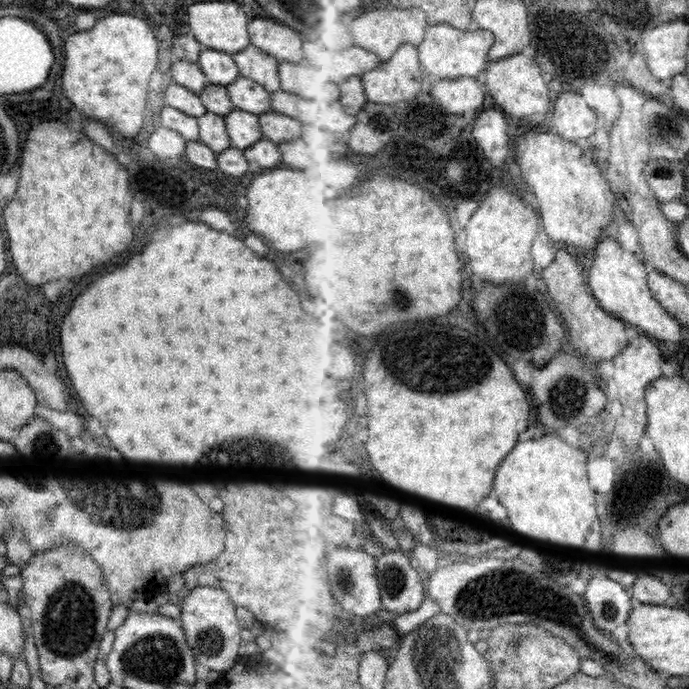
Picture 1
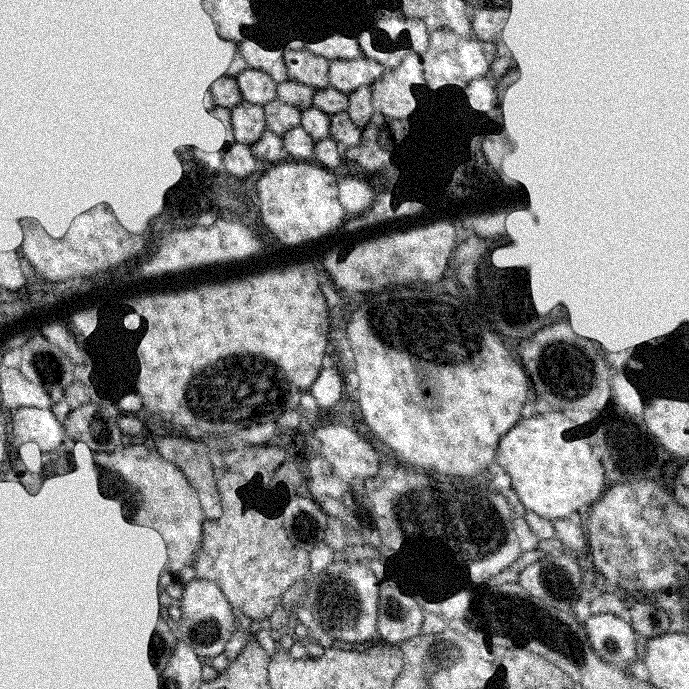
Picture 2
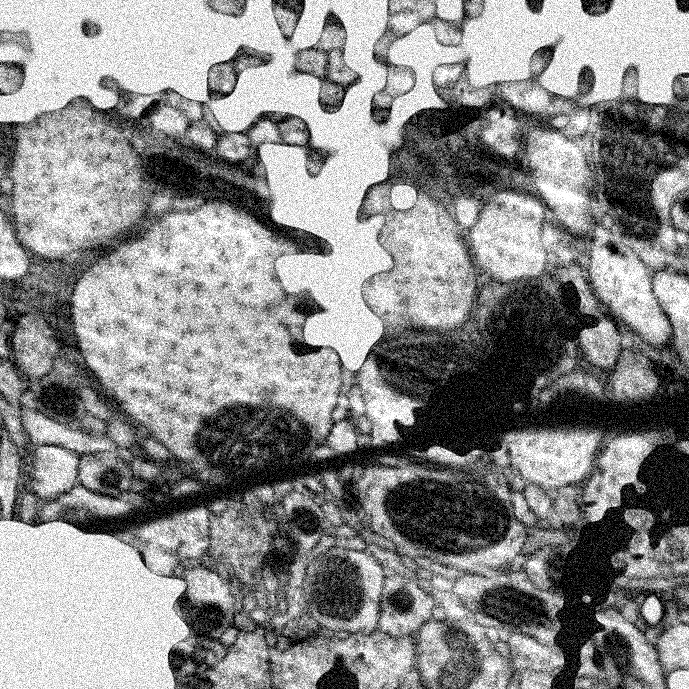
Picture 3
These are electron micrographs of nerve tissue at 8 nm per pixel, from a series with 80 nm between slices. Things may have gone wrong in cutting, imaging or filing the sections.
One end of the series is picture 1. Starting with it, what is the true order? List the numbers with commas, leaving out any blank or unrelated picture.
1, 2, 3

